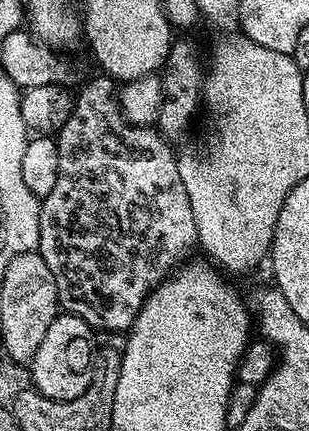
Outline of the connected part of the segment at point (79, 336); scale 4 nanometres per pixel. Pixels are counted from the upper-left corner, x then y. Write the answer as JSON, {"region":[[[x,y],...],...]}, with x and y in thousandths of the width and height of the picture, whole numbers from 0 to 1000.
{"region":[[[207,724],[178,738],[178,747],[146,768],[133,805],[120,805],[113,831],[94,840],[100,856],[97,891],[133,916],[188,930],[249,926],[288,898],[301,854],[301,807],[294,810],[301,766],[256,735]]]}

